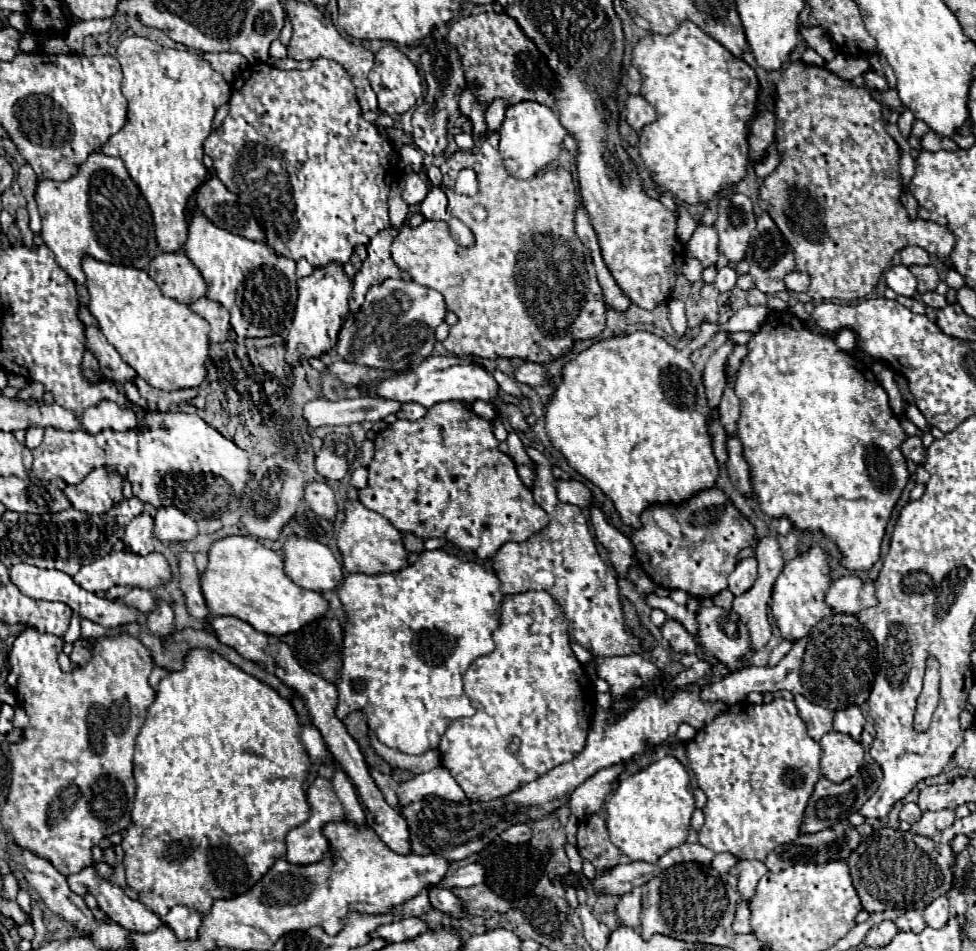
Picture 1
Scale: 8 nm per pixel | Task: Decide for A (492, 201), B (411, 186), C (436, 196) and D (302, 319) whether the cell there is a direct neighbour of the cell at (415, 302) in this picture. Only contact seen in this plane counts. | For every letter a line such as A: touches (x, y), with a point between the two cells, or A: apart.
A: touches (431, 288)
B: apart
C: apart
D: touches (338, 334)

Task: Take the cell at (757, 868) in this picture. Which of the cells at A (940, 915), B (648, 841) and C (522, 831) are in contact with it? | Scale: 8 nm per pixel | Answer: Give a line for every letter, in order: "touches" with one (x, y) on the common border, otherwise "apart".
A: apart
B: apart
C: apart

